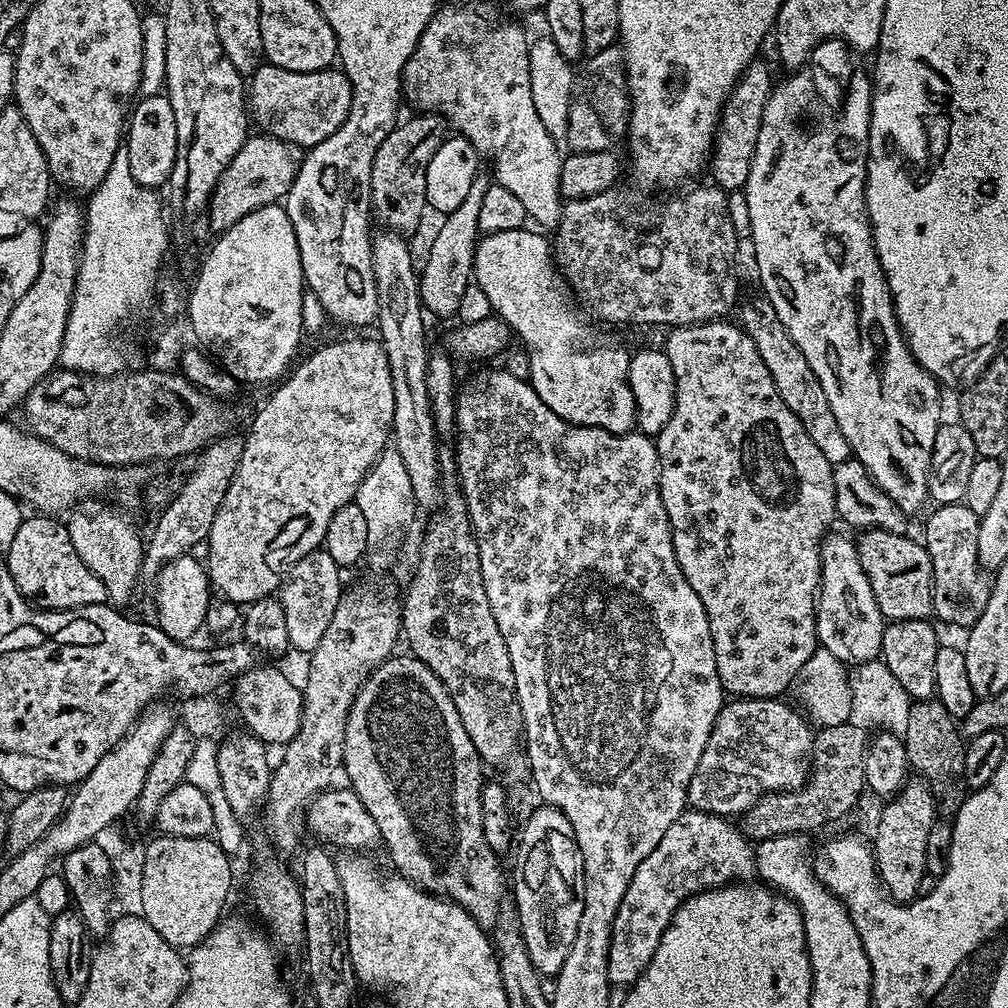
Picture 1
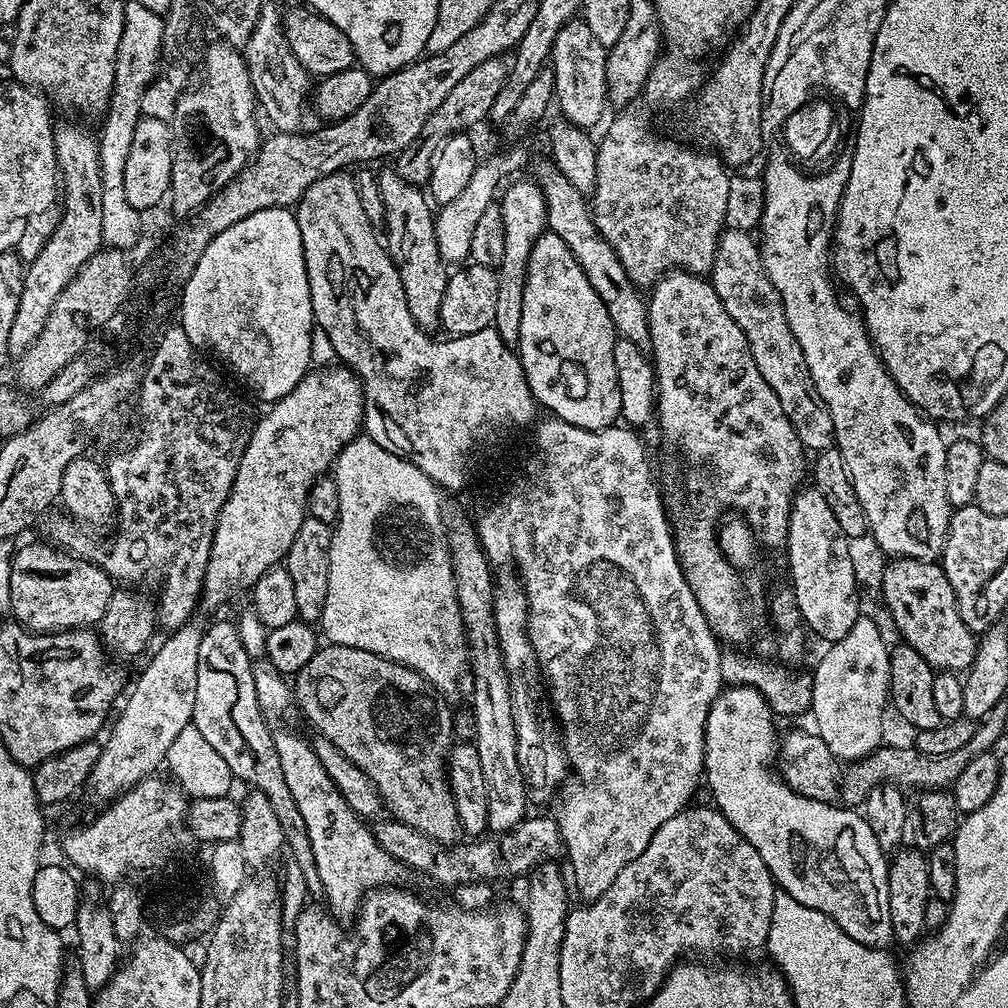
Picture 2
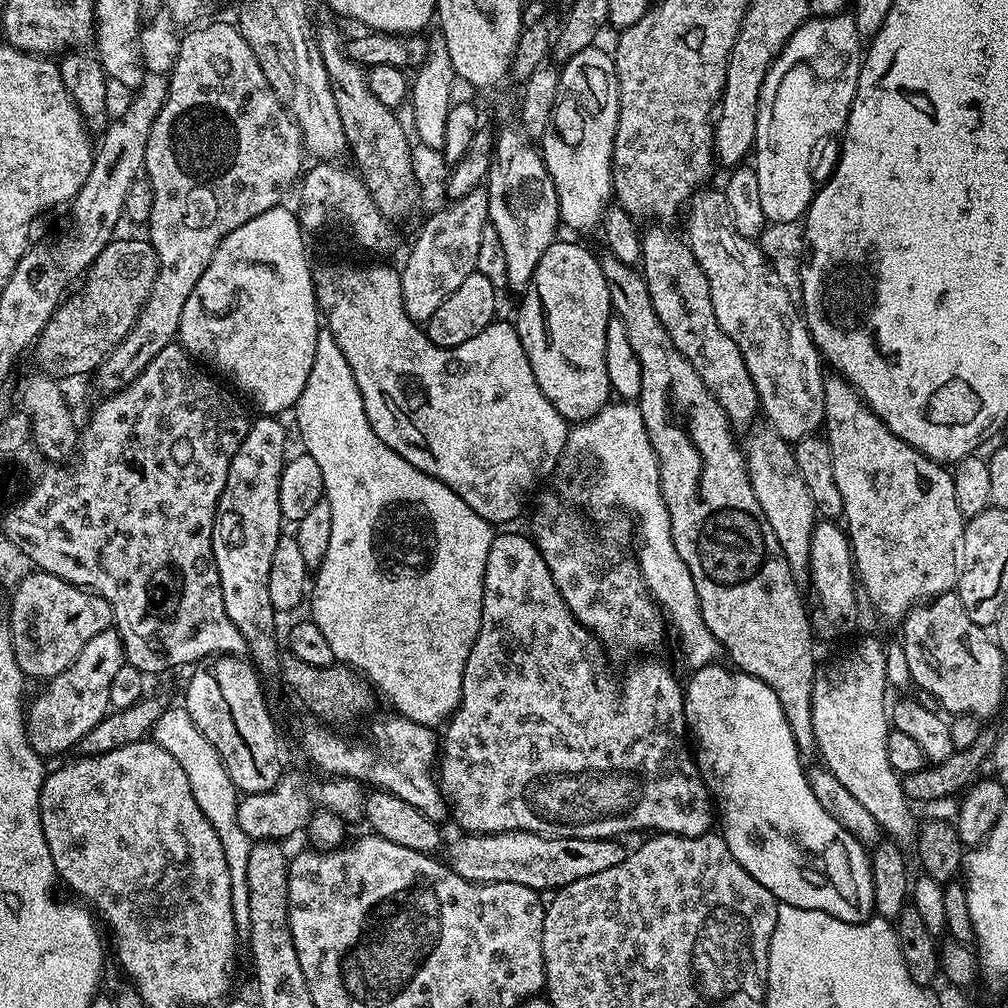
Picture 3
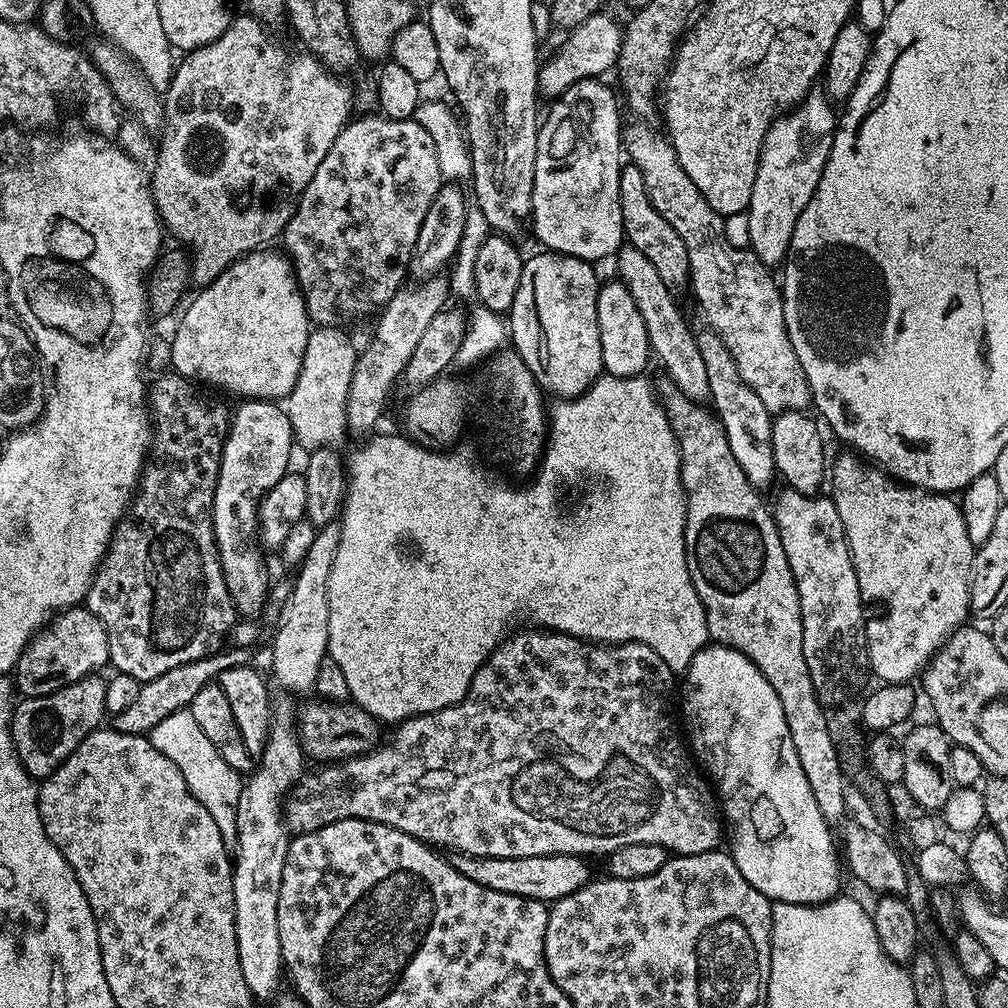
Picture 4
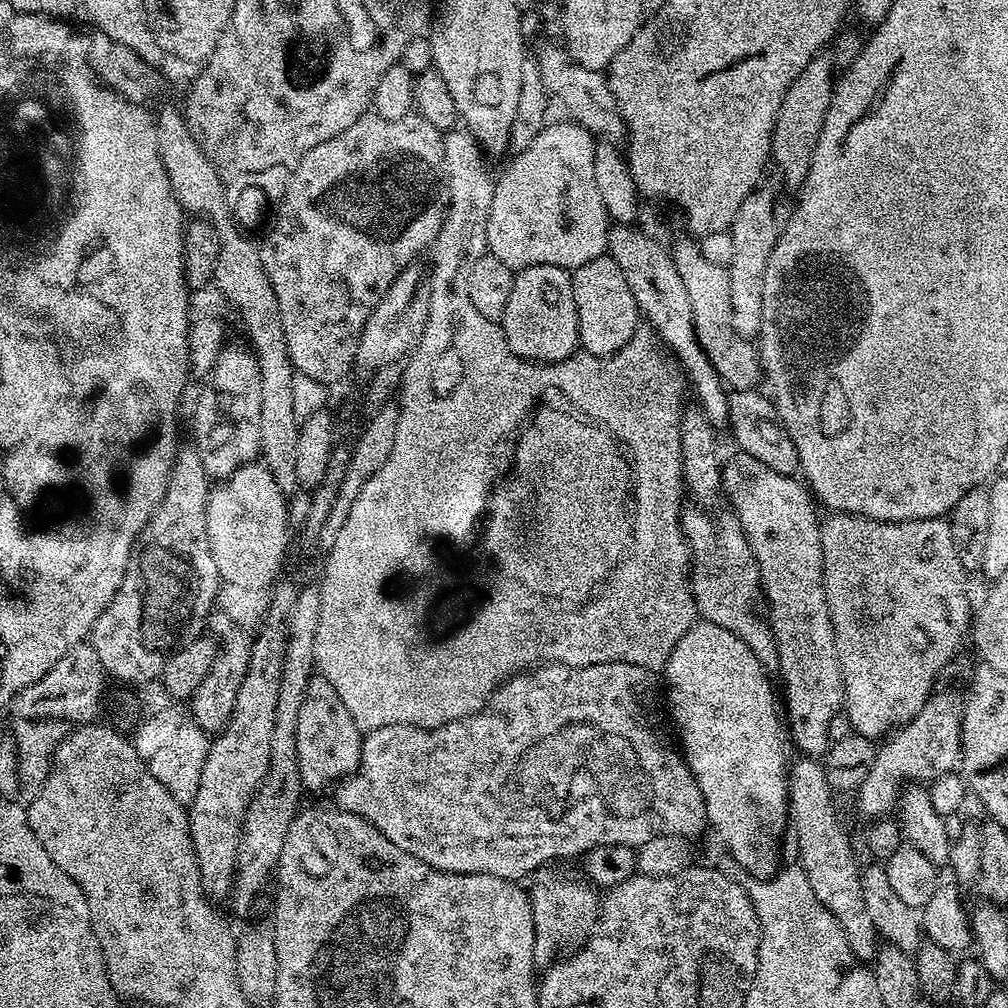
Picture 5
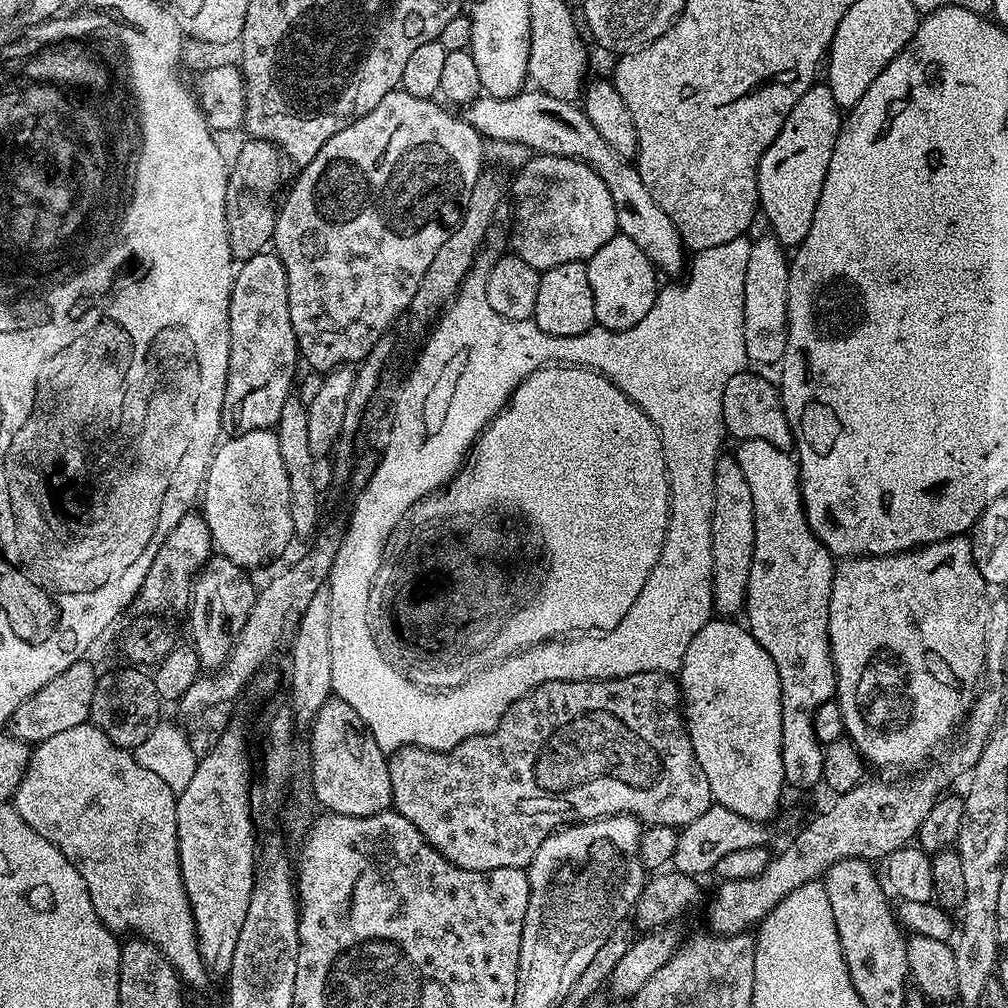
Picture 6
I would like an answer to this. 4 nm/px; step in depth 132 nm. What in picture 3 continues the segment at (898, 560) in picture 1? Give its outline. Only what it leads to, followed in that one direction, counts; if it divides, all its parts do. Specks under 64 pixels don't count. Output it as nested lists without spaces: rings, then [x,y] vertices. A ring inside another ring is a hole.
[[[955,591],[943,592],[941,596],[934,596],[931,600],[908,609],[902,623],[904,623],[902,641],[909,672],[912,675],[911,683],[919,691],[932,694],[937,705],[945,713],[952,712],[951,714],[956,716],[974,716],[981,722],[987,722],[999,710],[1000,703],[1004,700],[1006,661],[1002,658],[999,644],[989,633],[988,636],[984,633],[987,632],[985,625],[970,622],[959,595]]]

